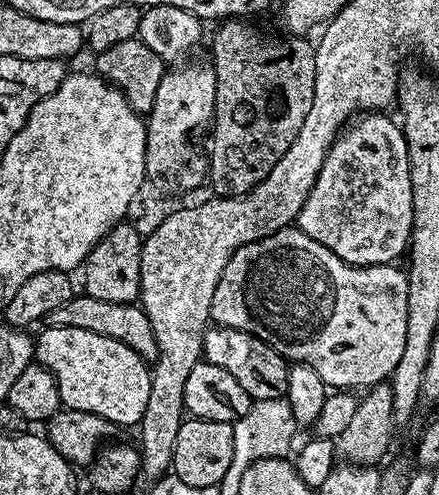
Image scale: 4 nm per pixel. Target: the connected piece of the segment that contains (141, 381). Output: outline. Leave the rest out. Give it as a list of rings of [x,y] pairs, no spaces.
[[[44,326],[44,331],[34,336],[34,362],[40,367],[49,369],[55,380],[59,382],[61,404],[69,411],[84,411],[103,418],[108,425],[116,423],[119,427],[134,428],[145,413],[145,405],[149,405],[149,385],[151,384],[151,367],[129,345],[123,344],[113,337],[101,336],[88,329]]]

